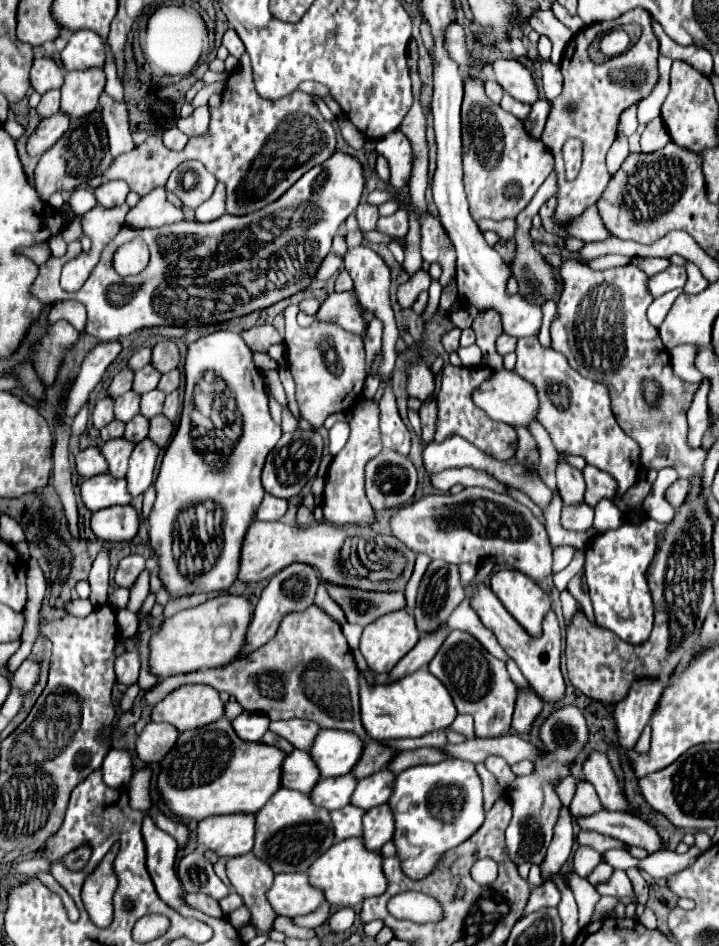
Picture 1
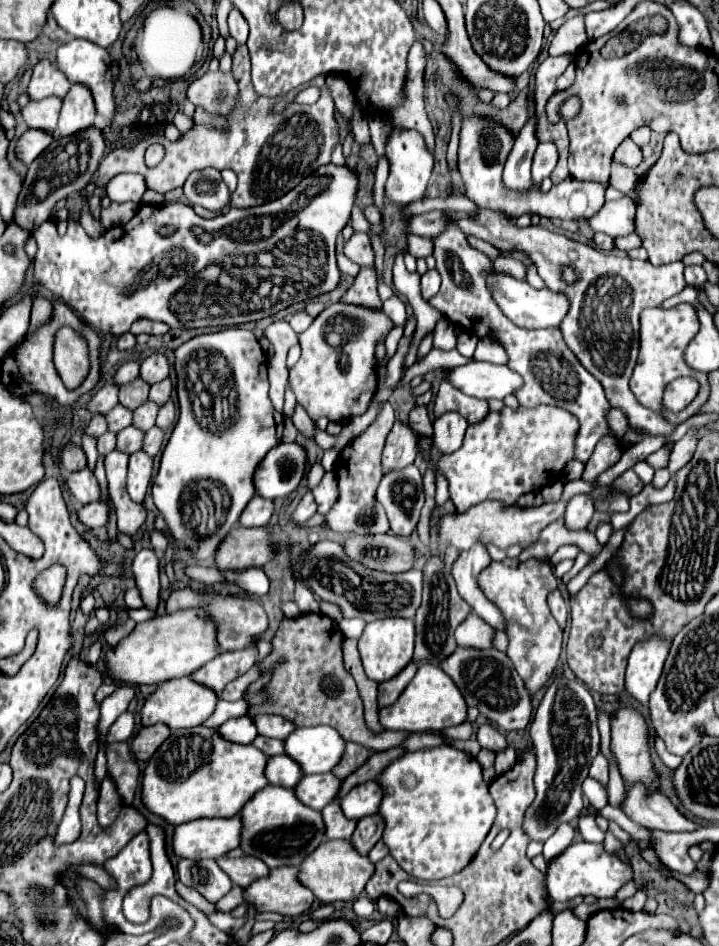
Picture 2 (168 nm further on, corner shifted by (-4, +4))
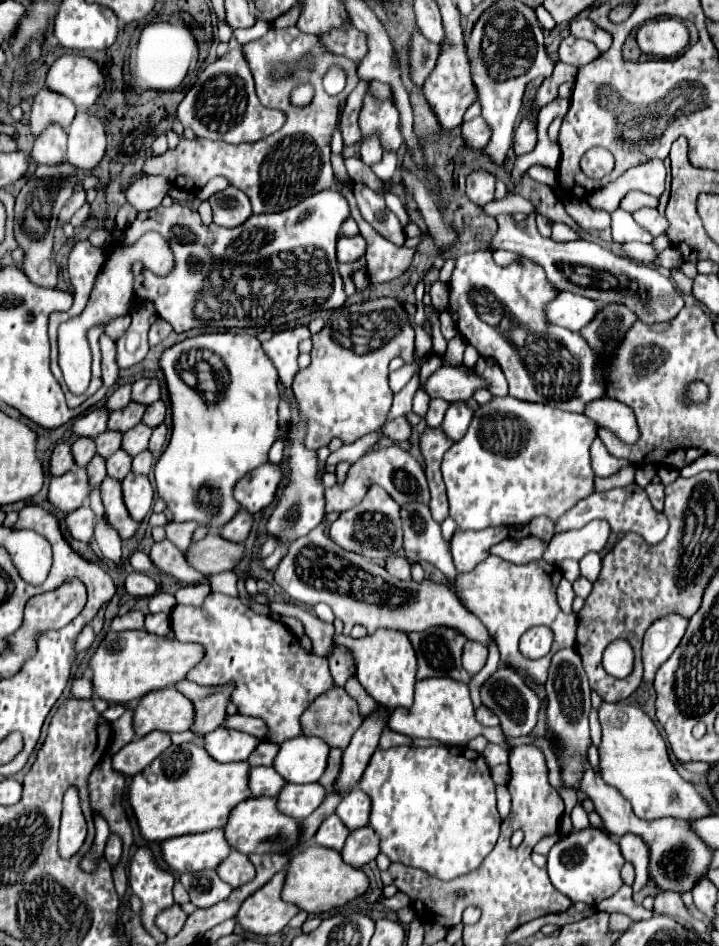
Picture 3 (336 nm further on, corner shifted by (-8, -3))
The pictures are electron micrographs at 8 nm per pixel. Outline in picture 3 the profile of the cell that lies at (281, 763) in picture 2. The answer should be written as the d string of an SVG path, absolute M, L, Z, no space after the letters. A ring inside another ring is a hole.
M254 767L250 771L250 787L252 787L252 795L260 797L278 797L280 791L284 789L284 779L280 773L276 773L274 767Z

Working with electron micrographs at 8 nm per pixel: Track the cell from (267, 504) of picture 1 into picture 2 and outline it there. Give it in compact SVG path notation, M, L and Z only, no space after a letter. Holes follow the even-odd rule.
M254 496L248 506L244 508L244 512L240 514L240 520L238 520L238 526L244 526L244 528L252 528L252 526L266 526L270 516L272 516L272 510L274 510L274 504L272 500L266 500L262 496Z

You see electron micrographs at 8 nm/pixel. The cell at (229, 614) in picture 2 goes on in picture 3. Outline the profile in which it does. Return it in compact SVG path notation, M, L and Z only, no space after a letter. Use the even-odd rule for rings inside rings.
M210 593L200 607L176 605L172 609L170 619L172 619L172 631L180 641L202 643L206 649L202 663L198 663L188 673L188 679L200 685L226 685L234 681L236 689L232 691L232 703L238 707L238 713L264 719L268 723L270 729L268 737L272 743L282 743L286 739L298 737L302 733L300 731L302 711L312 703L312 699L324 693L324 689L334 685L334 679L328 669L328 659L306 653L300 647L298 639L278 619L256 615L238 597L230 597L224 593Z

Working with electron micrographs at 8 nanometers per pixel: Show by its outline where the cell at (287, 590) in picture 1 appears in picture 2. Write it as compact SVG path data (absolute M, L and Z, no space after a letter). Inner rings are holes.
M256 648L228 652L228 654L216 656L214 660L198 668L198 672L194 672L190 678L202 686L212 688L220 696L228 682L232 682L234 678L242 676L252 668L252 664L256 662L256 656L258 656Z

